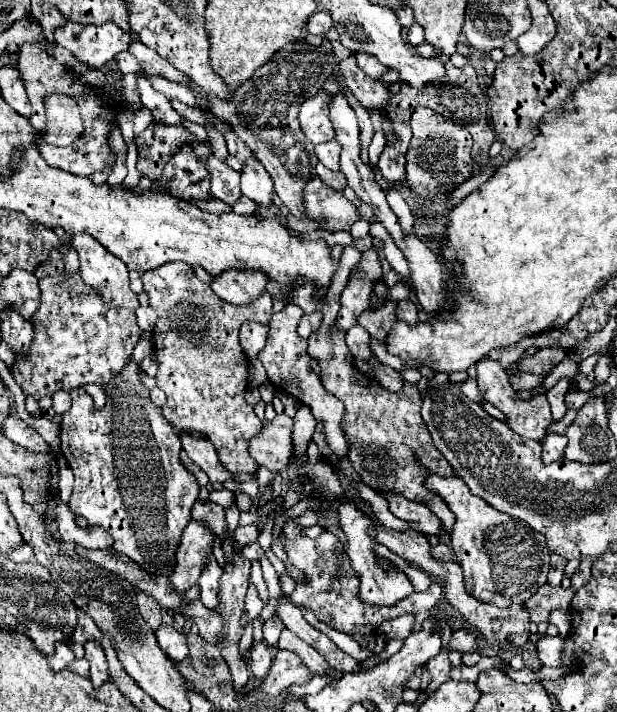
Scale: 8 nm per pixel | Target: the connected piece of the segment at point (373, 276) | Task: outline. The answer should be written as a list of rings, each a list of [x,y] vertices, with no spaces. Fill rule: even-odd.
[[[375,249],[363,253],[363,259],[357,263],[355,275],[349,279],[347,287],[341,293],[341,309],[335,319],[335,331],[349,331],[357,325],[359,315],[369,307],[369,295],[373,283],[381,279],[381,265]]]

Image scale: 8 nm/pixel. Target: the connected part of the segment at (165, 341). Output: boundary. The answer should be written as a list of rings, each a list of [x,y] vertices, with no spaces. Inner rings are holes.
[[[167,263],[159,269],[147,271],[141,275],[143,289],[149,295],[151,307],[159,313],[157,325],[153,329],[153,355],[159,363],[157,387],[165,391],[167,405],[163,407],[163,417],[179,431],[197,431],[211,439],[217,449],[219,461],[231,473],[255,473],[259,465],[251,461],[251,453],[247,453],[247,441],[263,429],[261,419],[255,415],[253,407],[245,401],[245,391],[249,385],[249,361],[239,347],[239,329],[247,321],[269,323],[271,321],[271,297],[263,293],[251,305],[227,305],[219,297],[215,297],[213,289],[199,281],[195,271],[183,263]]]

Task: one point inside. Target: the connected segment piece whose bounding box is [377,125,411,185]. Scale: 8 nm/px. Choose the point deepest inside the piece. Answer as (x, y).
(391, 165)

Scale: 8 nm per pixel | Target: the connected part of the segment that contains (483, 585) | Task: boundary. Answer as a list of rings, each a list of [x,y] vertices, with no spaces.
[[[429,473],[425,487],[437,493],[457,515],[457,531],[451,531],[451,547],[463,567],[465,589],[475,599],[497,607],[509,607],[511,603],[523,605],[547,581],[549,549],[541,533],[475,497],[459,475],[441,477]]]

